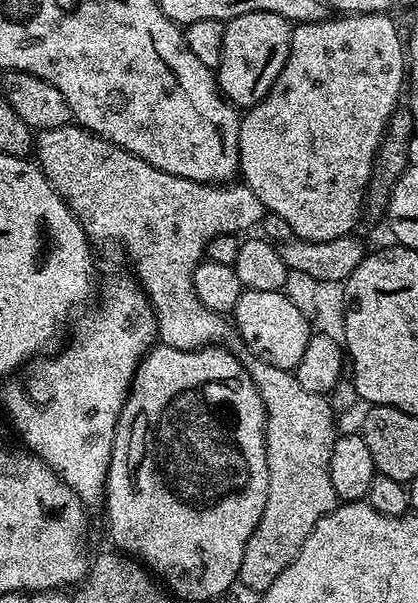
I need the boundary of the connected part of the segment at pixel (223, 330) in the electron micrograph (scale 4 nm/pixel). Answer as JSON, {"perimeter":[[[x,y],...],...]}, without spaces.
{"perimeter":[[[74,122],[59,128],[53,128],[52,130],[38,132],[36,136],[36,156],[37,152],[36,163],[38,167],[41,168],[42,173],[48,178],[50,185],[60,194],[62,201],[70,207],[72,214],[86,232],[86,237],[90,240],[91,245],[98,246],[98,244],[106,243],[110,248],[119,248],[130,259],[131,270],[129,269],[129,271],[132,273],[133,279],[137,280],[138,285],[142,288],[142,293],[146,295],[154,311],[156,326],[158,327],[157,339],[161,343],[173,348],[209,348],[211,346],[221,346],[231,350],[238,350],[238,348],[241,349],[243,347],[242,338],[238,335],[233,323],[223,313],[208,310],[208,306],[204,306],[204,302],[200,302],[200,298],[196,298],[194,271],[199,262],[205,257],[206,247],[212,238],[216,238],[220,234],[246,234],[242,232],[248,231],[253,224],[254,227],[261,225],[264,215],[262,203],[260,198],[256,198],[256,194],[252,194],[252,190],[246,187],[245,183],[201,184],[200,182],[192,182],[188,178],[180,178],[176,174],[168,174],[164,170],[156,170],[156,166],[136,158],[131,152],[125,152],[123,148],[118,148],[112,142],[94,135],[87,128],[81,127]]]}

